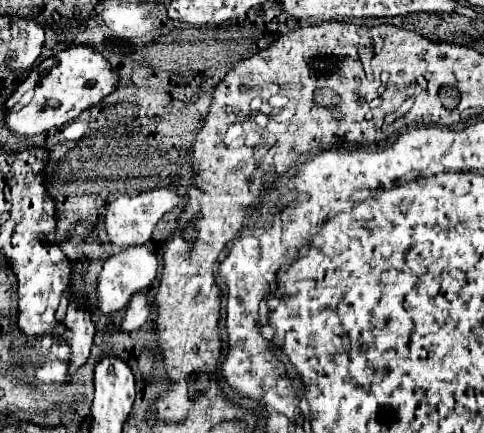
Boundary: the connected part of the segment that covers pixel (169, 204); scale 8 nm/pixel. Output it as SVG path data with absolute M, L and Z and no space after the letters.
M153 189L153 191L146 191L131 197L120 196L113 203L109 203L105 211L105 231L107 231L109 243L121 249L147 243L147 239L151 239L151 231L155 229L157 221L163 217L163 214L180 204L183 199L177 193L167 191L167 189Z

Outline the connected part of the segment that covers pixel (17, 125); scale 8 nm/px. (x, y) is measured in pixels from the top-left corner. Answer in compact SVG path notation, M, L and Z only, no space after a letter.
M87 45L69 47L61 53L57 53L55 57L49 57L43 63L39 63L37 67L33 67L29 71L27 79L17 85L13 95L5 101L5 125L9 131L17 133L19 137L33 137L33 135L45 133L53 127L61 127L61 125L77 119L77 115L81 111L93 107L95 103L99 103L101 99L111 95L115 91L115 85L117 85L117 75L113 73L109 61L105 61L95 49L91 49Z

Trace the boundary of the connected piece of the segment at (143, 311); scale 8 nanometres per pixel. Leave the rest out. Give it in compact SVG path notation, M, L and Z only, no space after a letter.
M145 293L133 295L131 303L125 309L125 317L119 325L119 331L135 331L139 329L139 323L145 323L149 319L149 303Z

